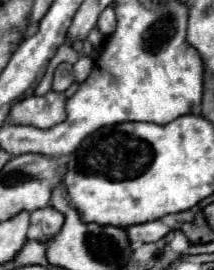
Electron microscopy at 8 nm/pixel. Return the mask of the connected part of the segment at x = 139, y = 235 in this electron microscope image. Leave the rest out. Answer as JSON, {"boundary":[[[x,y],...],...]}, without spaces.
{"boundary":[[[153,220],[153,222],[129,226],[127,228],[127,236],[129,236],[131,242],[157,242],[157,240],[165,238],[171,230],[173,228],[169,228],[161,220]]]}

